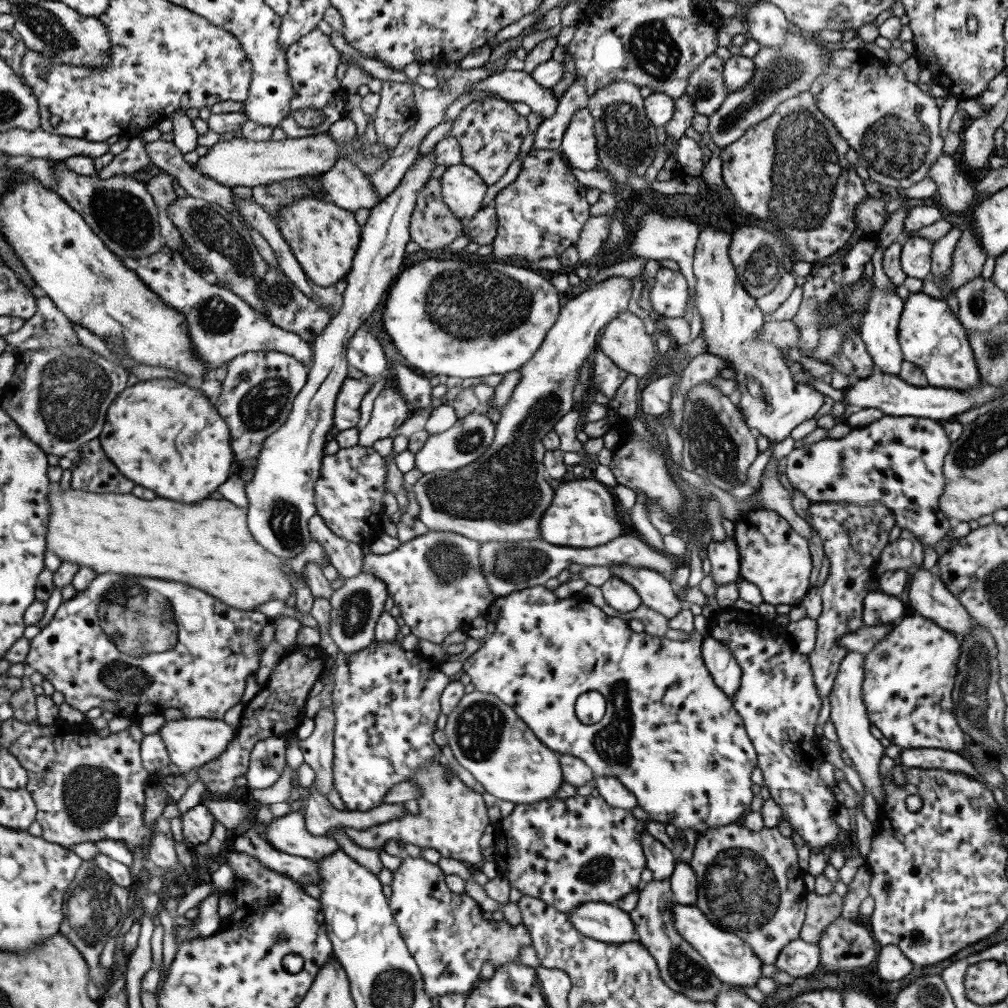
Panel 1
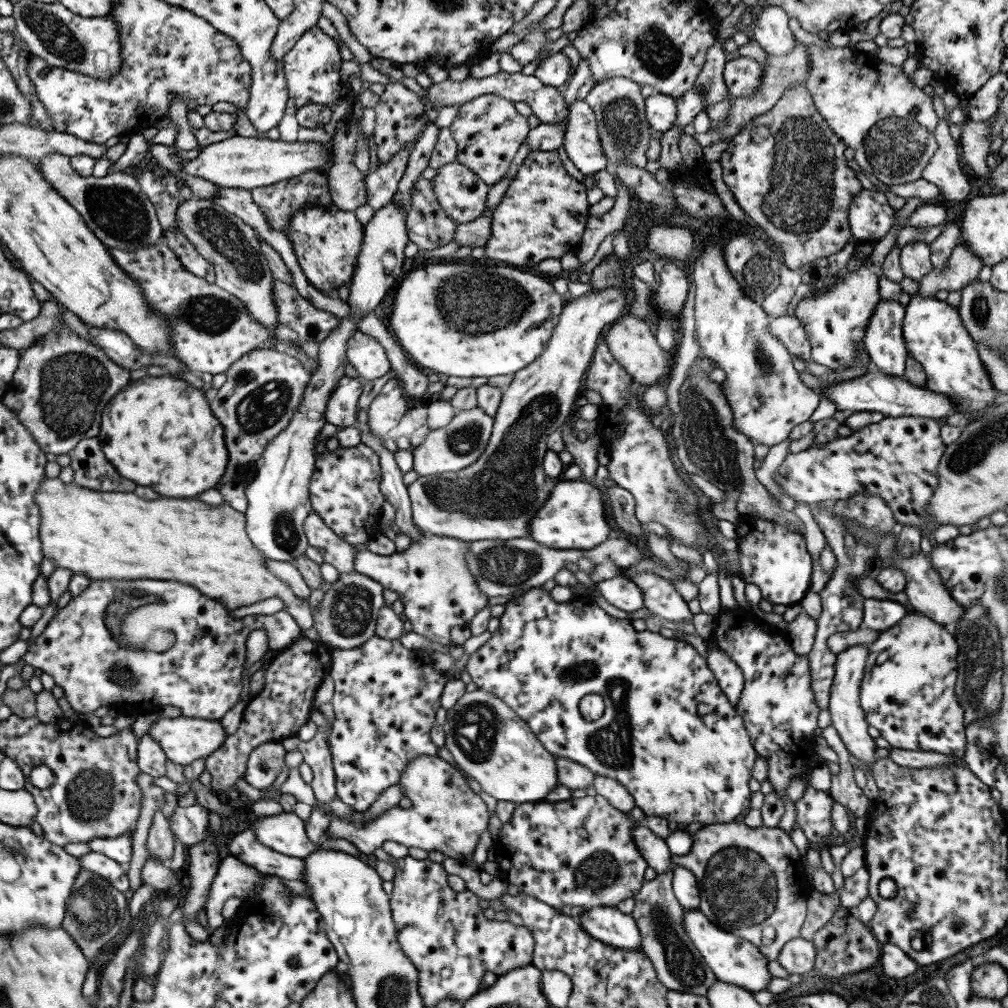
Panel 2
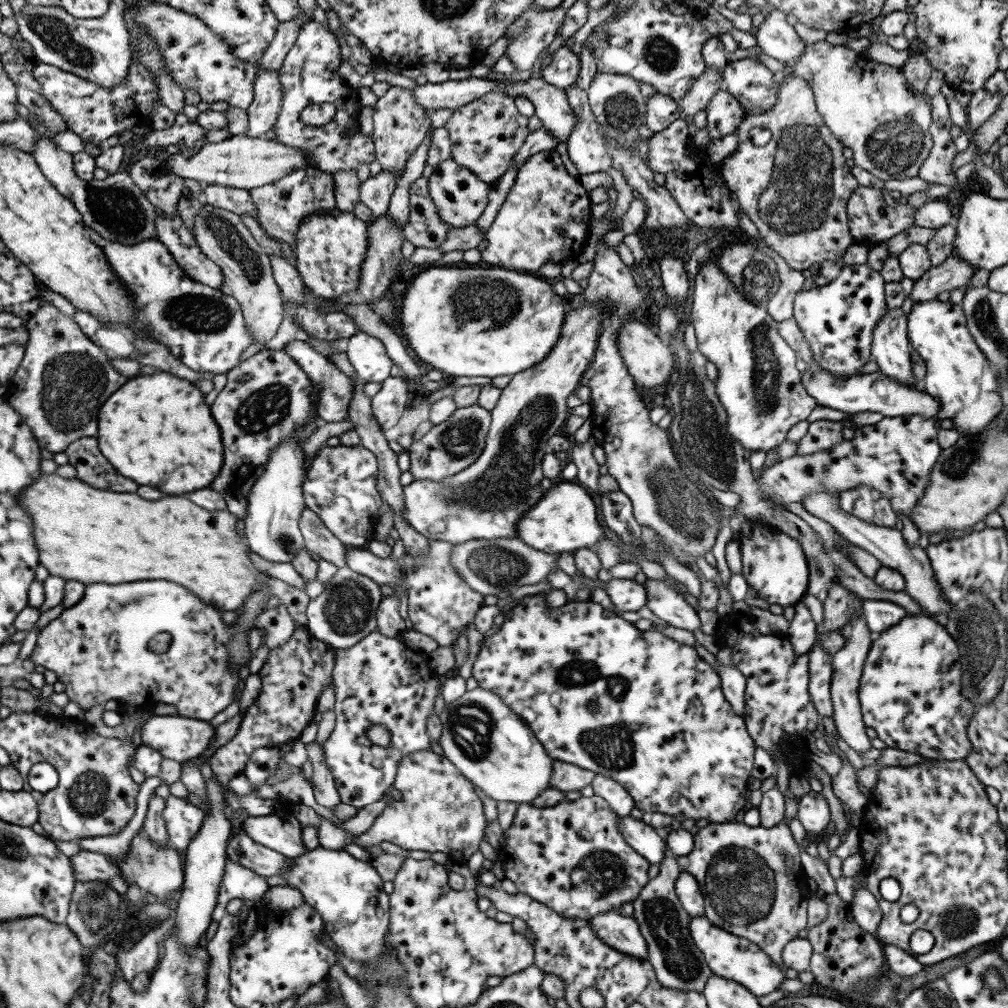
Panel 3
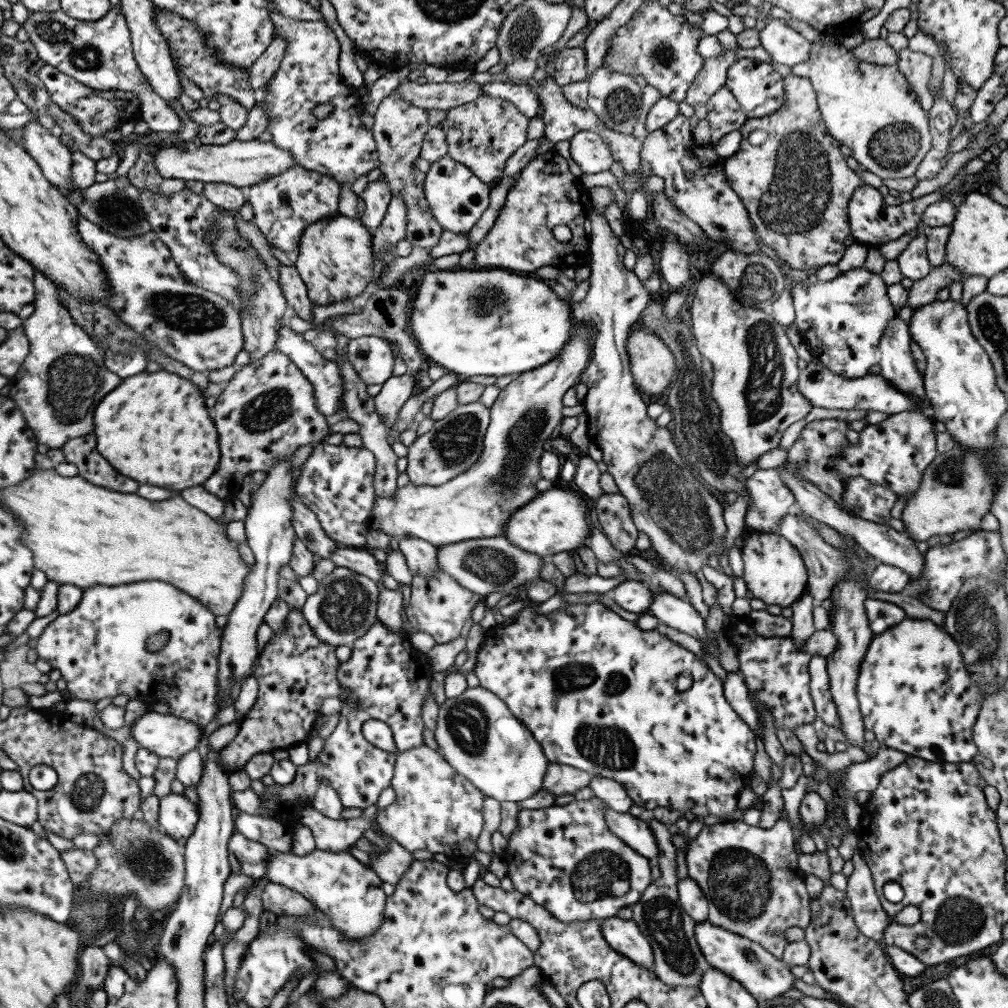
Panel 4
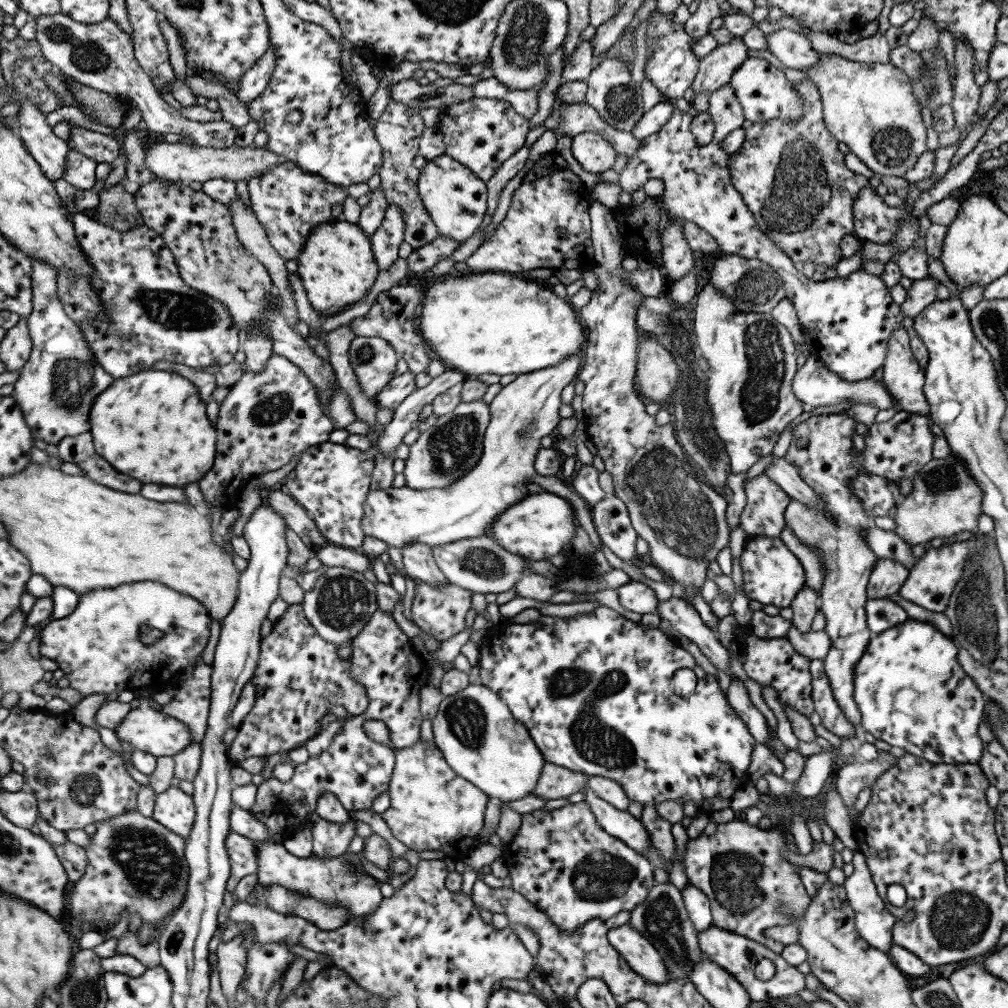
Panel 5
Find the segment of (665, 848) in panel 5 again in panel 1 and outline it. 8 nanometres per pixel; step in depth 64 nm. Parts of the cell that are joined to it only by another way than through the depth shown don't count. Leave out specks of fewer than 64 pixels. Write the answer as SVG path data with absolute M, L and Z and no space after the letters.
M652 880L642 884L636 905L629 911L629 919L637 935L637 941L647 949L659 970L659 976L667 988L695 1002L715 999L723 983L709 970L705 959L673 927L671 908L676 904L667 880Z

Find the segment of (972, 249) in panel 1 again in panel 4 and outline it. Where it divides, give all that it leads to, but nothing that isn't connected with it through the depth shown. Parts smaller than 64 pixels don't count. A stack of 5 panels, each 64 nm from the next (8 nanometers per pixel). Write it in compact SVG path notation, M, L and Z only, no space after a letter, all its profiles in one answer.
M946 263L939 267L933 267L930 272L921 279L913 281L907 290L907 303L911 311L919 311L919 308L936 300L936 295L942 288L952 281L963 281L962 275L951 269Z

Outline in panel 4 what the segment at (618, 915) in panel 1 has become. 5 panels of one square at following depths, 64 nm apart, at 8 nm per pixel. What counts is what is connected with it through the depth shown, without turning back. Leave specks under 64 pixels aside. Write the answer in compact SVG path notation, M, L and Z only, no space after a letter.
M609 916L599 919L599 925L609 948L629 958L633 964L653 971L653 951L633 919L621 920L617 916Z

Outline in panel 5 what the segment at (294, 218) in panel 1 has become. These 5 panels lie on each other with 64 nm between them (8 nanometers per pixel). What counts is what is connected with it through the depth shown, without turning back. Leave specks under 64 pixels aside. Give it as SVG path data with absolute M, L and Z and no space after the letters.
M343 220L328 221L311 228L296 262L296 276L307 303L323 318L341 314L367 295L379 271L371 252L369 236L365 236L357 224Z

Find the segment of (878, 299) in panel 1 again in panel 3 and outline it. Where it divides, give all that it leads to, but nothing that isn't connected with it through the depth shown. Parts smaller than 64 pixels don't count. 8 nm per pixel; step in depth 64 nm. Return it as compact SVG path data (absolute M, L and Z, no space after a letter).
M900 308L888 310L872 331L870 356L883 376L921 390L920 383L911 373L909 340L906 332L906 317Z

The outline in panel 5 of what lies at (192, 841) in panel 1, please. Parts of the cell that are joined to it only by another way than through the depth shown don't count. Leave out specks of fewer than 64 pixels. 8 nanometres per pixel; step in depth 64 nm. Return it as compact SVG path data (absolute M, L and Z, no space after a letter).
M169 786L155 796L150 818L185 840L194 820L192 796L187 796L175 786Z

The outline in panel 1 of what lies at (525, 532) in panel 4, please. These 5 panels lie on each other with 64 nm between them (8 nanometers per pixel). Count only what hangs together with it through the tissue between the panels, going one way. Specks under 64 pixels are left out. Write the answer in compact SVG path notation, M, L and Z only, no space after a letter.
M592 475L569 478L554 484L554 493L547 510L539 521L541 540L556 546L570 548L594 548L613 540L625 532L615 507L615 496L609 487L601 484Z

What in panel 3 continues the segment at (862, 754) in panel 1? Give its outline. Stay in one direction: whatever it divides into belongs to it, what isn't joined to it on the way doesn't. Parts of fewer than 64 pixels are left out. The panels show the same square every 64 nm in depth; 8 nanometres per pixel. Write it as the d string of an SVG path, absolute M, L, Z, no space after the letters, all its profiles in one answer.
M862 612L857 617L853 617L851 621L843 623L843 627L839 627L837 631L845 638L845 643L837 652L831 655L831 668L833 668L830 682L831 709L833 709L831 718L841 740L857 754L861 754L871 746L869 738L865 734L866 726L862 720L860 704L858 703L858 686L861 669L874 635L867 629Z

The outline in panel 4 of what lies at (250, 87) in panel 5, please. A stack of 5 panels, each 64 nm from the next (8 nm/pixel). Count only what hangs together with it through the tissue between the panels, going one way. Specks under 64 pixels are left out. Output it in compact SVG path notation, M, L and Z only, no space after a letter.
M274 36L267 48L261 53L259 58L254 60L254 64L248 69L247 82L251 86L251 90L259 95L261 88L265 86L265 82L273 77L278 70L283 51L287 48L283 36Z

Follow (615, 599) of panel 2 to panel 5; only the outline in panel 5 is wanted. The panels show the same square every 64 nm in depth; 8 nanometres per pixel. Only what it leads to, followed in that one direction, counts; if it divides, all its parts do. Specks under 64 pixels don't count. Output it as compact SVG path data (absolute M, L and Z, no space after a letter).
M630 580L616 589L619 605L629 610L630 614L635 613L638 617L645 613L657 612L655 608L658 600L649 586L640 581Z

